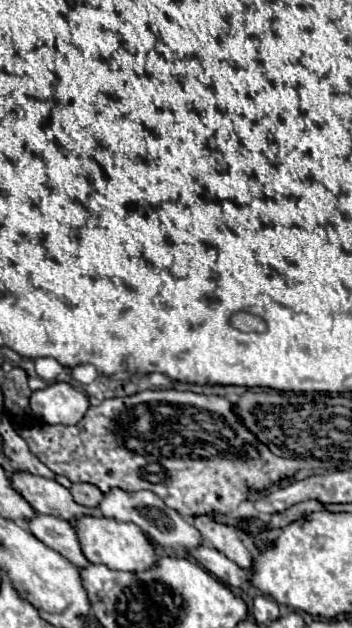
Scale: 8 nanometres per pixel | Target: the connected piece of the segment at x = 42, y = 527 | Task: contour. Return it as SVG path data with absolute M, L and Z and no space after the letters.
M38 515L36 519L28 521L28 527L44 545L64 555L78 569L86 569L86 565L90 565L82 553L82 547L78 545L78 531L72 523L58 517Z

